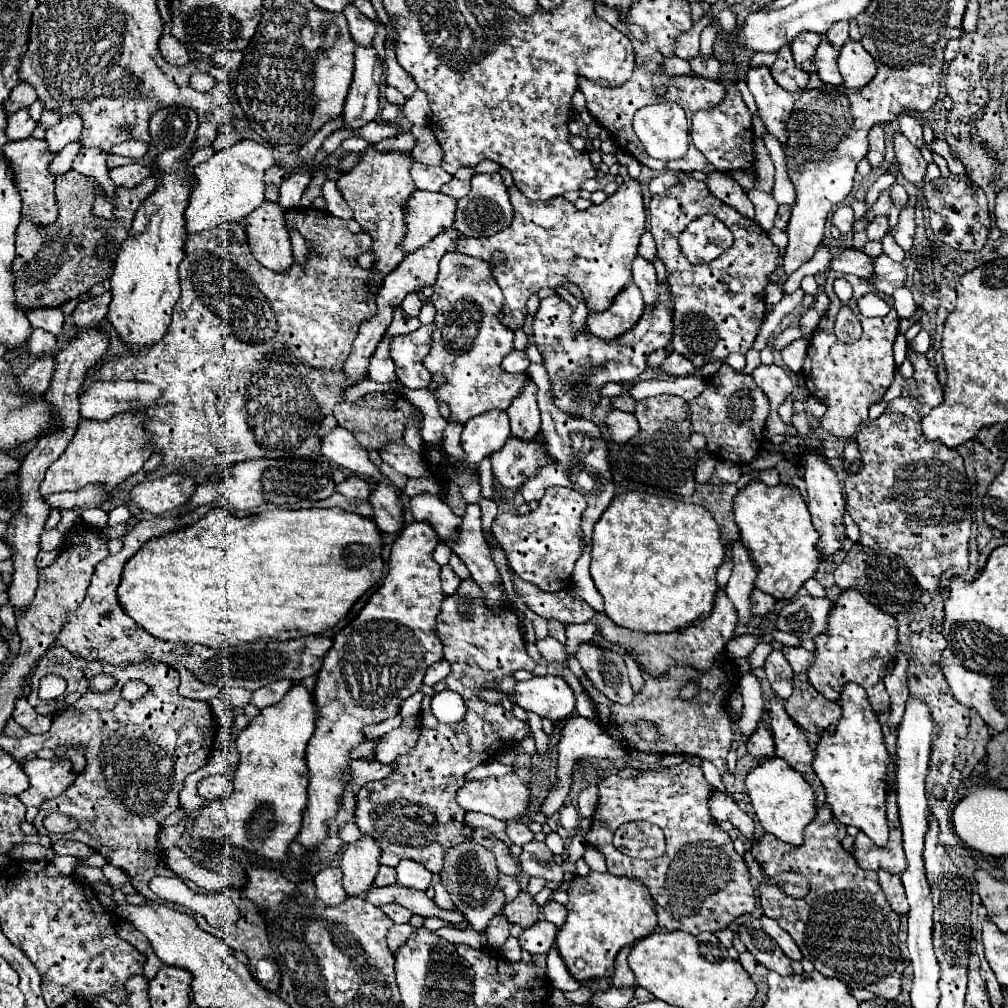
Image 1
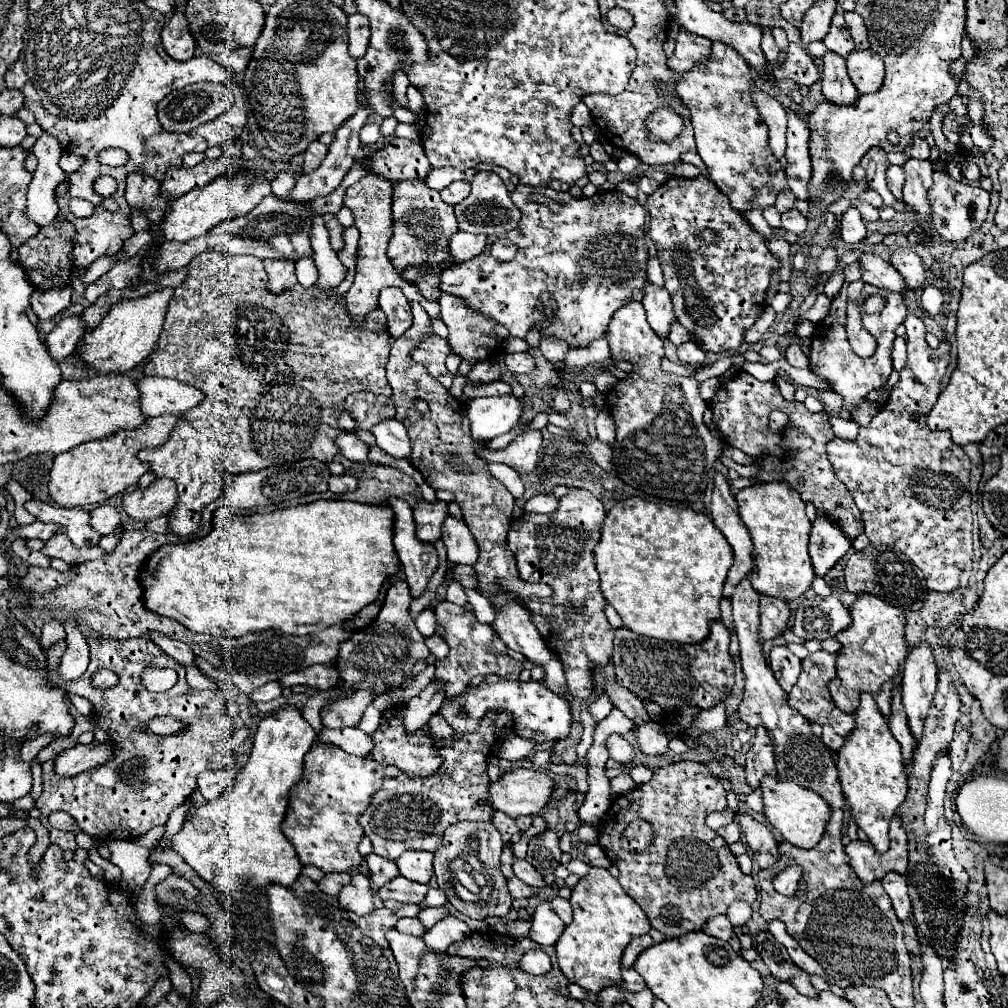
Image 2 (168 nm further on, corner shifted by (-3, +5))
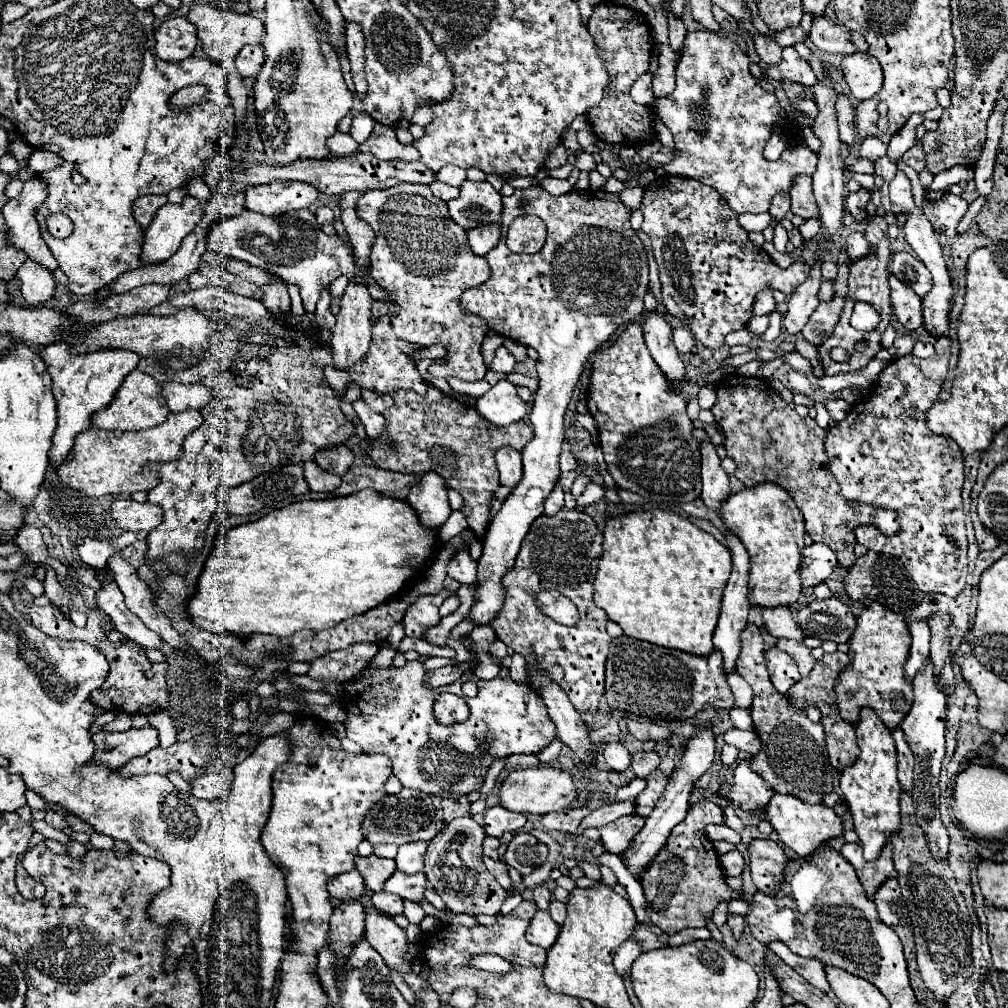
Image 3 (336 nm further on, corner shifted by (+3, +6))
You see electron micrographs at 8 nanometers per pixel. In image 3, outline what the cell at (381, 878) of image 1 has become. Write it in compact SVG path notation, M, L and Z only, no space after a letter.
M374 854L362 858L358 856L356 858L356 868L358 872L362 874L366 886L372 890L372 892L378 892L382 890L382 884L392 876L392 872L396 870L396 864L394 860L388 860L388 858L378 858Z

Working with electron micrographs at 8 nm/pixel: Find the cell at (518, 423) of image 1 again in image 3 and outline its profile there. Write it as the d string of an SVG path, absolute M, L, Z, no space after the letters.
M510 446L496 452L496 464L500 472L500 484L514 488L522 480L522 454Z

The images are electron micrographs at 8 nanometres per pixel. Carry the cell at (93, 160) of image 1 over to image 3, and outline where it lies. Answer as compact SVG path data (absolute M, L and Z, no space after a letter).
M36 150L30 156L30 172L46 172L52 168L58 168L62 164L62 156L46 150Z

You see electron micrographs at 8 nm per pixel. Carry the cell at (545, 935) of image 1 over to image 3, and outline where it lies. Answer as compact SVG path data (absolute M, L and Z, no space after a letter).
M538 910L534 914L534 918L530 920L530 926L526 930L526 940L530 944L536 944L536 946L548 950L556 942L558 932L560 932L560 926L554 924L550 914L546 910Z

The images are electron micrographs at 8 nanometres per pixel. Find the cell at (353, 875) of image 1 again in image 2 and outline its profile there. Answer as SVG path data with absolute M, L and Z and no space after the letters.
M362 869L352 871L352 881L350 881L350 885L342 887L338 901L344 909L356 913L358 917L366 917L368 913L374 911L370 879L366 873L362 873Z

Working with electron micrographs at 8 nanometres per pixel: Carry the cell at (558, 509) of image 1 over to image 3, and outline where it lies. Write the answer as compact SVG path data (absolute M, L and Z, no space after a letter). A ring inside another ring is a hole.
M564 506L554 516L538 516L522 540L514 566L502 578L506 592L504 606L490 622L506 646L512 646L514 652L522 654L526 660L538 656L538 660L550 668L550 674L562 684L562 690L570 696L578 712L598 710L598 702L604 694L604 662L612 640L606 632L608 616L592 600L592 582L600 554L602 532L588 512ZM542 590L558 590L568 596L580 610L578 624L562 626L542 614L536 604L536 592Z

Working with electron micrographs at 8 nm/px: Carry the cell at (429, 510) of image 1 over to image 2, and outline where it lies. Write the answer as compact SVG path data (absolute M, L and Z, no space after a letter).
M452 515L444 521L442 541L448 549L448 561L454 565L474 565L478 559L478 545L462 519L454 519Z

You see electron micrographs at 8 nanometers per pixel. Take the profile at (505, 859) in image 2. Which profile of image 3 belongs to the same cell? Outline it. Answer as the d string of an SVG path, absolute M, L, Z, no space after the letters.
M486 836L486 840L484 840L484 856L494 858L494 860L496 860L496 858L500 860L498 848L500 848L500 840L498 840L498 838L490 838L490 836Z

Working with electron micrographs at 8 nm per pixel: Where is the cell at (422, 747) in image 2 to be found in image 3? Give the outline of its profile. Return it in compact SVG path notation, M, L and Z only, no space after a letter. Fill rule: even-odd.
M420 660L406 662L402 668L390 666L388 670L370 672L364 668L354 680L348 680L344 684L344 706L348 710L348 718L344 724L348 724L348 738L362 746L364 752L380 752L386 754L392 760L394 776L402 782L406 788L422 790L426 794L436 796L458 796L462 792L472 792L480 788L490 764L494 758L510 756L510 754L538 754L542 748L546 748L556 738L556 724L546 712L546 704L538 696L530 684L516 684L512 678L494 678L494 680L478 680L472 672L466 672L460 680L454 684L448 684L444 688L424 688L424 666ZM466 680L474 680L478 684L478 696L468 698L462 694L460 686ZM442 692L452 692L470 708L470 718L462 724L454 726L442 726L436 722L432 706L434 700Z

